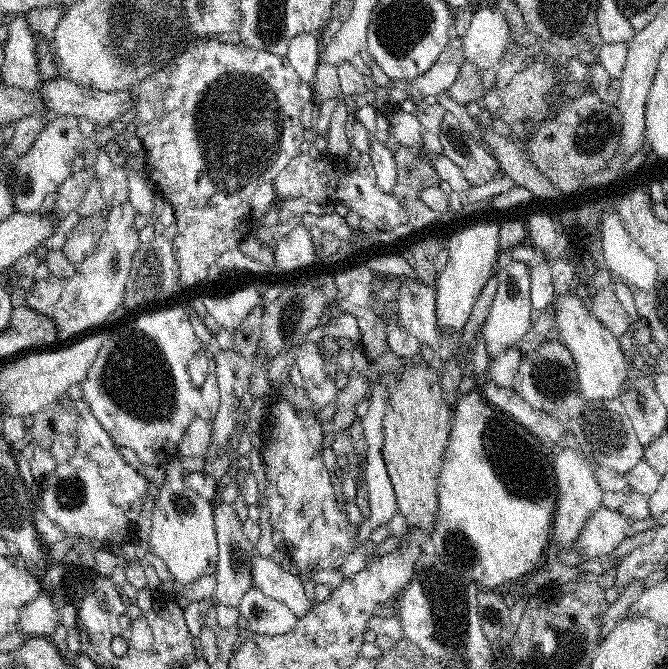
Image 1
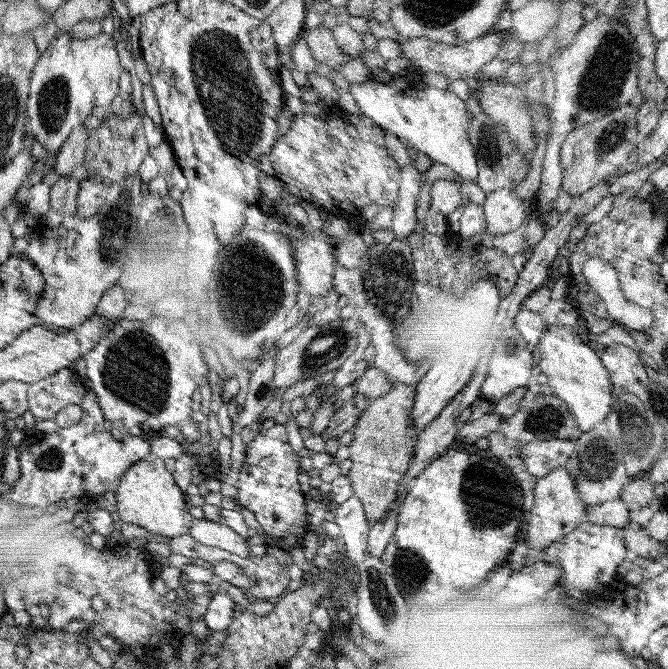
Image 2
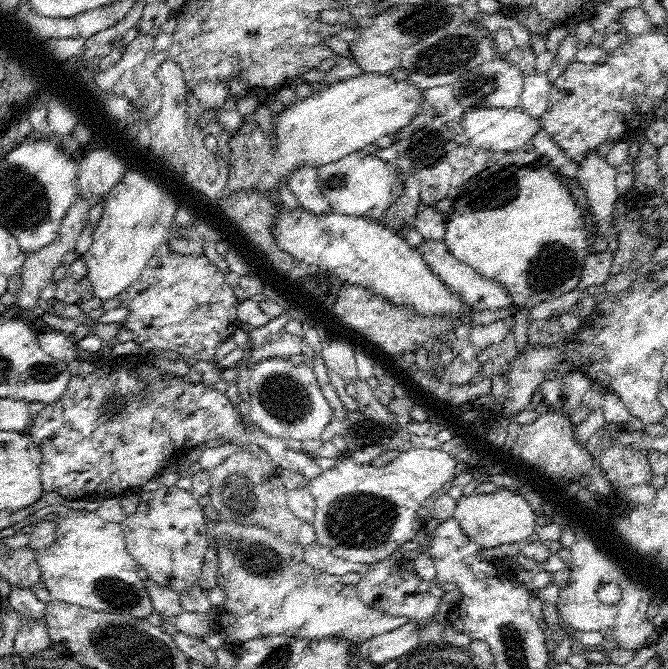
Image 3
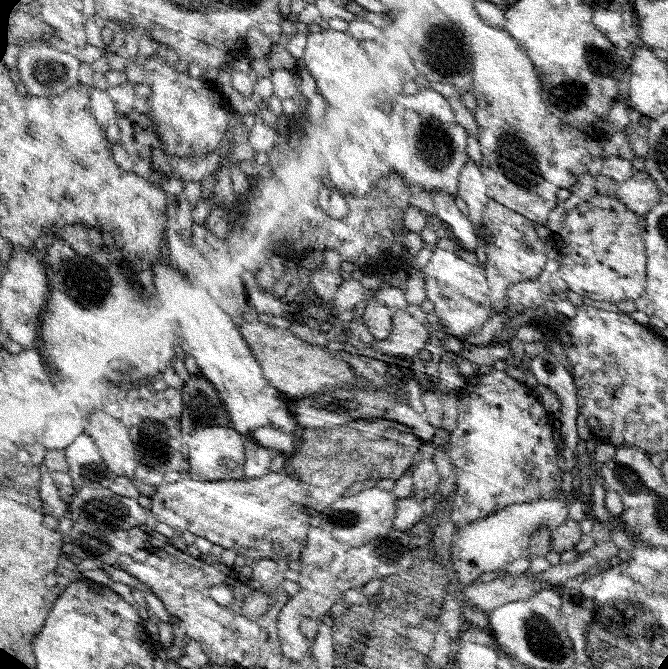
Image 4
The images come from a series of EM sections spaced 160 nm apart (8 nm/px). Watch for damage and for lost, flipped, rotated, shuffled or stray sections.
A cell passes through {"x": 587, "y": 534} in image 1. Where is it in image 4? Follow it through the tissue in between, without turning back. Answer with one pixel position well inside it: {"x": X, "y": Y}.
{"x": 16, "y": 300}

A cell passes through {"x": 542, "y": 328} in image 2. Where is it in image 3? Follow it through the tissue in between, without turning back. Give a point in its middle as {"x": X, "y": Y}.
{"x": 304, "y": 181}

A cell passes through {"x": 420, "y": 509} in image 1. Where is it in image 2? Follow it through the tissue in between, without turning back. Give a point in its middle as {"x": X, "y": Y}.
{"x": 381, "y": 456}

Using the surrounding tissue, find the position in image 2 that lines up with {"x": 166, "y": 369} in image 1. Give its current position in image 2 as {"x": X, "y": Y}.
{"x": 168, "y": 384}

